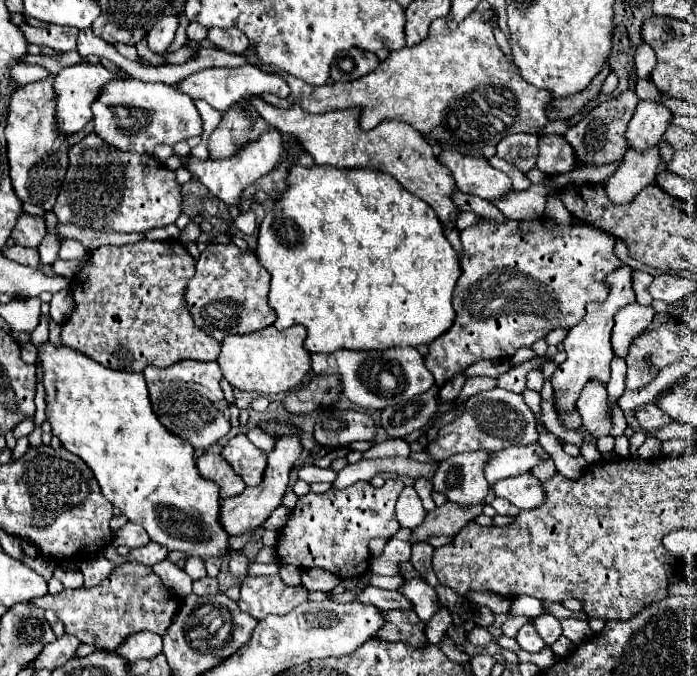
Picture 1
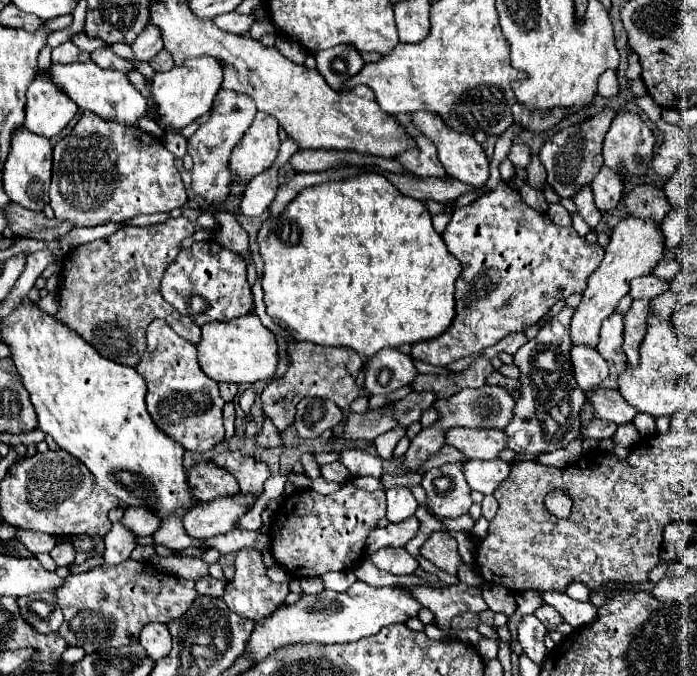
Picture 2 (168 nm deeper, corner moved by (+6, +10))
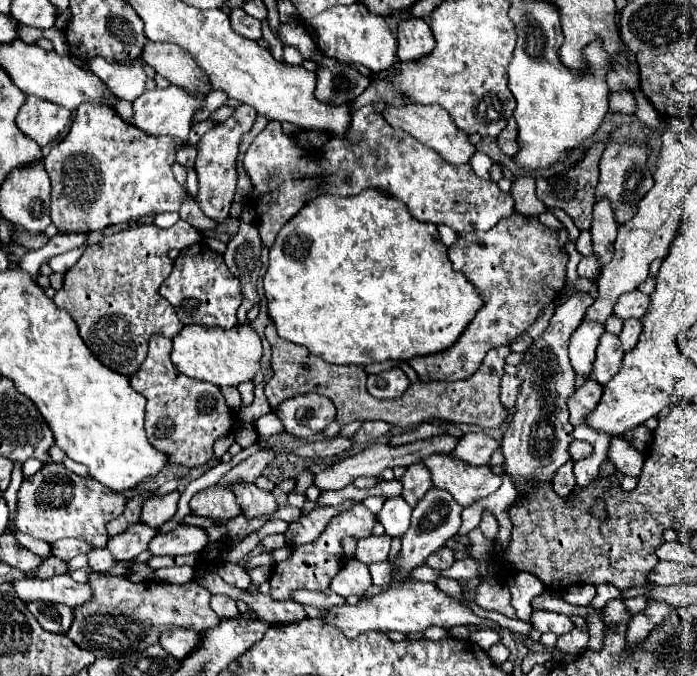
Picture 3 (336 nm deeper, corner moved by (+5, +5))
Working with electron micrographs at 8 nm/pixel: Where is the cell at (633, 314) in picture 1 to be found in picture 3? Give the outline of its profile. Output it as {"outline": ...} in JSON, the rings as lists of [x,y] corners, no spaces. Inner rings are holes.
{"outline":[[[604,333],[600,339],[600,345],[596,349],[594,369],[590,373],[590,379],[598,381],[600,385],[606,385],[620,371],[622,357],[624,357],[624,349],[620,345],[618,335]]]}

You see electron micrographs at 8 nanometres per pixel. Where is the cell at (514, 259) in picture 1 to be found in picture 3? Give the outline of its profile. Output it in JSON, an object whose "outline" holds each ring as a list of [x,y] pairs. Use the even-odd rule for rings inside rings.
{"outline":[[[512,213],[508,219],[498,221],[498,225],[486,233],[458,235],[458,241],[448,251],[454,269],[462,271],[476,285],[486,305],[450,349],[408,361],[424,383],[470,377],[478,371],[492,347],[510,345],[536,321],[548,303],[562,295],[564,289],[568,257],[558,247],[558,235],[538,219],[528,219],[520,213]]]}

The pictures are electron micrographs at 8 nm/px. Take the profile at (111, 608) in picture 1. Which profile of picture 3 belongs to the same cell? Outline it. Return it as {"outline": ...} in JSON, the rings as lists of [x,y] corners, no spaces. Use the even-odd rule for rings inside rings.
{"outline":[[[92,573],[90,587],[94,591],[94,599],[74,609],[74,623],[68,637],[96,657],[122,657],[126,653],[142,651],[148,645],[156,645],[160,635],[172,627],[206,631],[220,623],[220,617],[210,607],[212,593],[198,581],[188,581],[182,585],[156,581],[130,583],[124,577]]]}

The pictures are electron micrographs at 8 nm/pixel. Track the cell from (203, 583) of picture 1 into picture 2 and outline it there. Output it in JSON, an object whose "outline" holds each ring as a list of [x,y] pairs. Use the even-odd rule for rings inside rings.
{"outline":[[[203,576],[199,580],[195,580],[195,588],[199,594],[205,594],[205,596],[223,596],[223,590],[225,590],[225,582],[223,580],[217,580],[217,578],[211,578],[211,576]]]}

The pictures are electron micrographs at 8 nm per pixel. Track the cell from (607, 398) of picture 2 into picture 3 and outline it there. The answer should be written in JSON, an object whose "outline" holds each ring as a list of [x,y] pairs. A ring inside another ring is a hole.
{"outline":[[[586,379],[582,387],[576,387],[576,391],[570,395],[570,401],[566,401],[570,411],[570,423],[574,427],[584,423],[584,415],[596,407],[600,397],[602,397],[602,385],[598,385],[596,381]]]}

